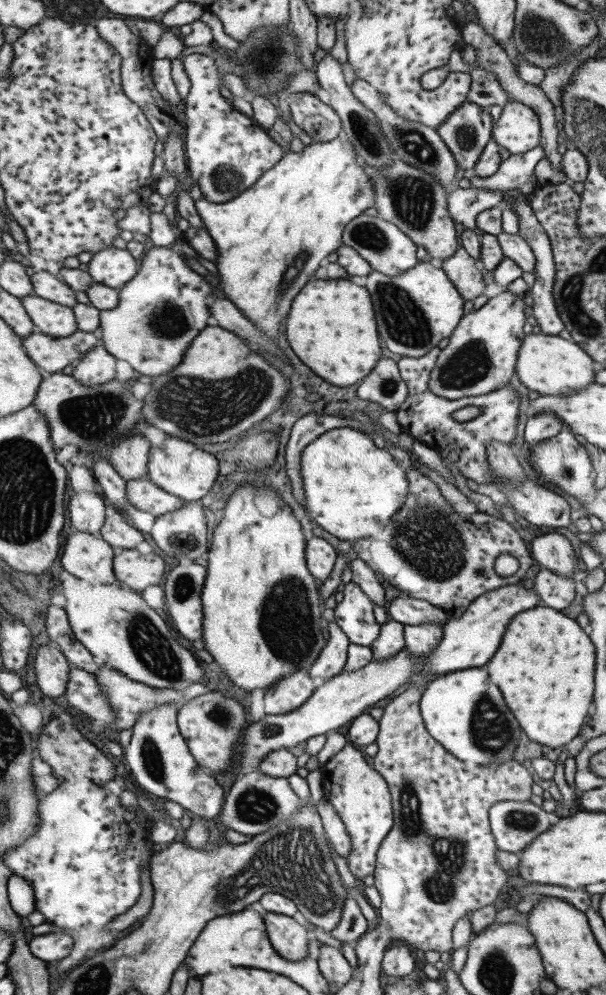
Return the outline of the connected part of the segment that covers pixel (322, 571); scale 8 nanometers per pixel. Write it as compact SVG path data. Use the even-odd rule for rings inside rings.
M309 536L305 539L305 562L309 574L325 580L332 572L335 551L323 538Z

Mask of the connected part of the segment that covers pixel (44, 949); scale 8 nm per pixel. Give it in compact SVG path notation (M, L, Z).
M69 932L47 933L34 936L28 942L30 954L46 964L66 958L73 948L72 937Z

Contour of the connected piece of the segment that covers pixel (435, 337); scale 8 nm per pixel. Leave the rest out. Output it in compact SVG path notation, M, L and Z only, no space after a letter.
M428 259L415 263L415 266L394 275L386 276L386 274L371 270L369 274L366 274L365 288L369 292L369 298L373 300L373 316L375 316L379 340L393 354L410 357L425 354L429 349L435 347L441 338L448 338L463 316L461 311L464 300L448 281L440 266Z

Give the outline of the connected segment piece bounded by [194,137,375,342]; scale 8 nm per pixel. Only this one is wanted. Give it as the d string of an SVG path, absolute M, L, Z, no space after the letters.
M337 137L328 141L311 142L309 145L305 145L299 152L289 151L289 153L285 153L277 163L269 168L269 170L266 170L249 188L240 192L232 200L223 202L223 204L213 204L213 202L208 202L202 198L194 202L195 212L201 219L202 228L211 237L212 243L217 250L217 262L215 262L215 266L217 266L217 274L219 274L219 290L227 296L228 300L235 305L235 308L249 322L252 322L256 326L257 330L260 330L273 342L276 342L277 328L285 320L285 314L289 310L289 302L293 300L293 296L311 278L317 267L324 261L327 261L331 254L335 253L336 248L341 246L344 225L352 221L356 216L361 215L365 209L375 206L374 192L370 179L365 168L359 166L355 159L357 157L353 155L353 151L347 149L346 145L343 147Z

